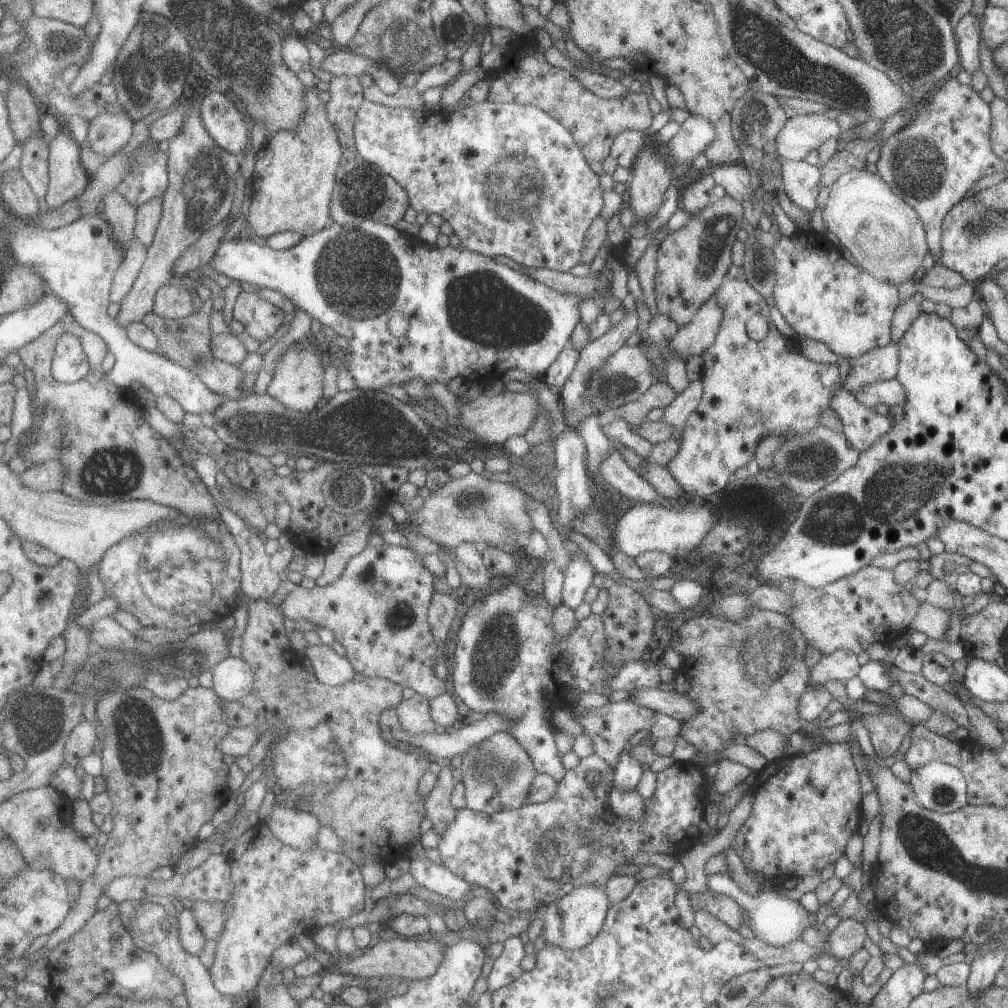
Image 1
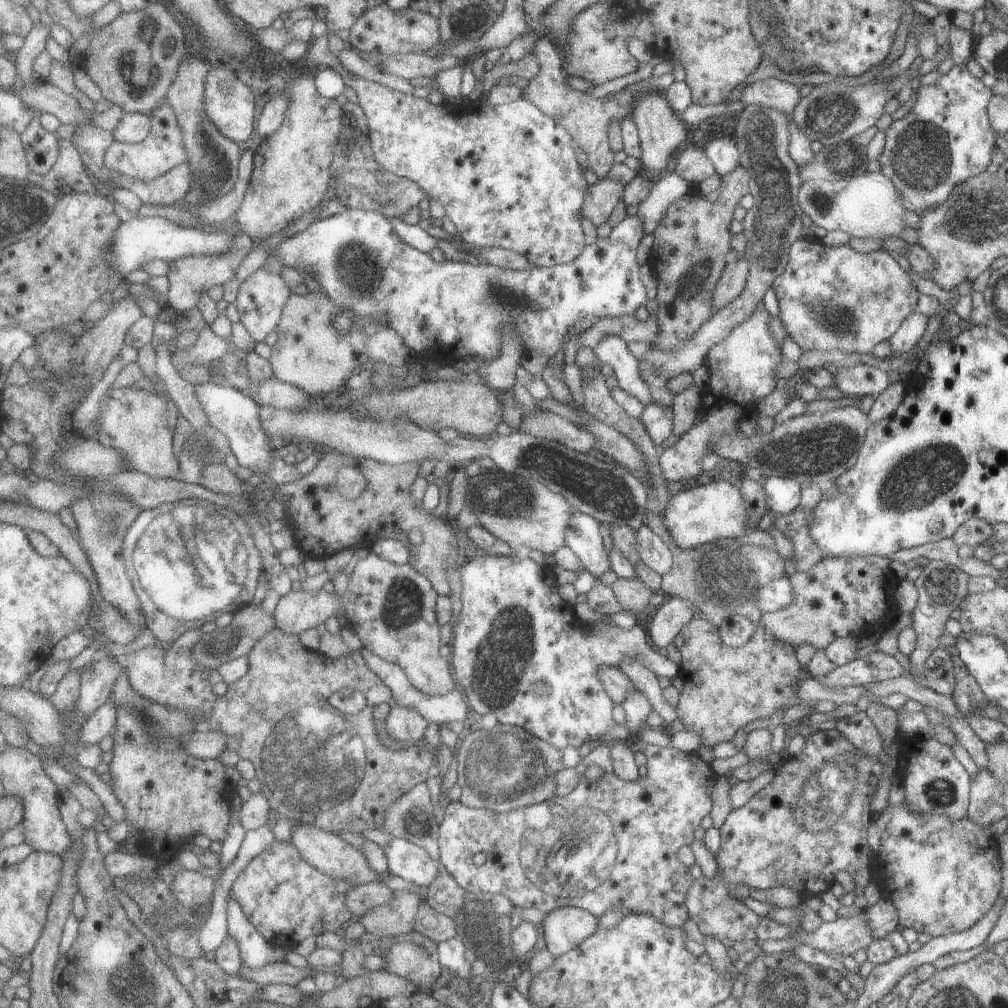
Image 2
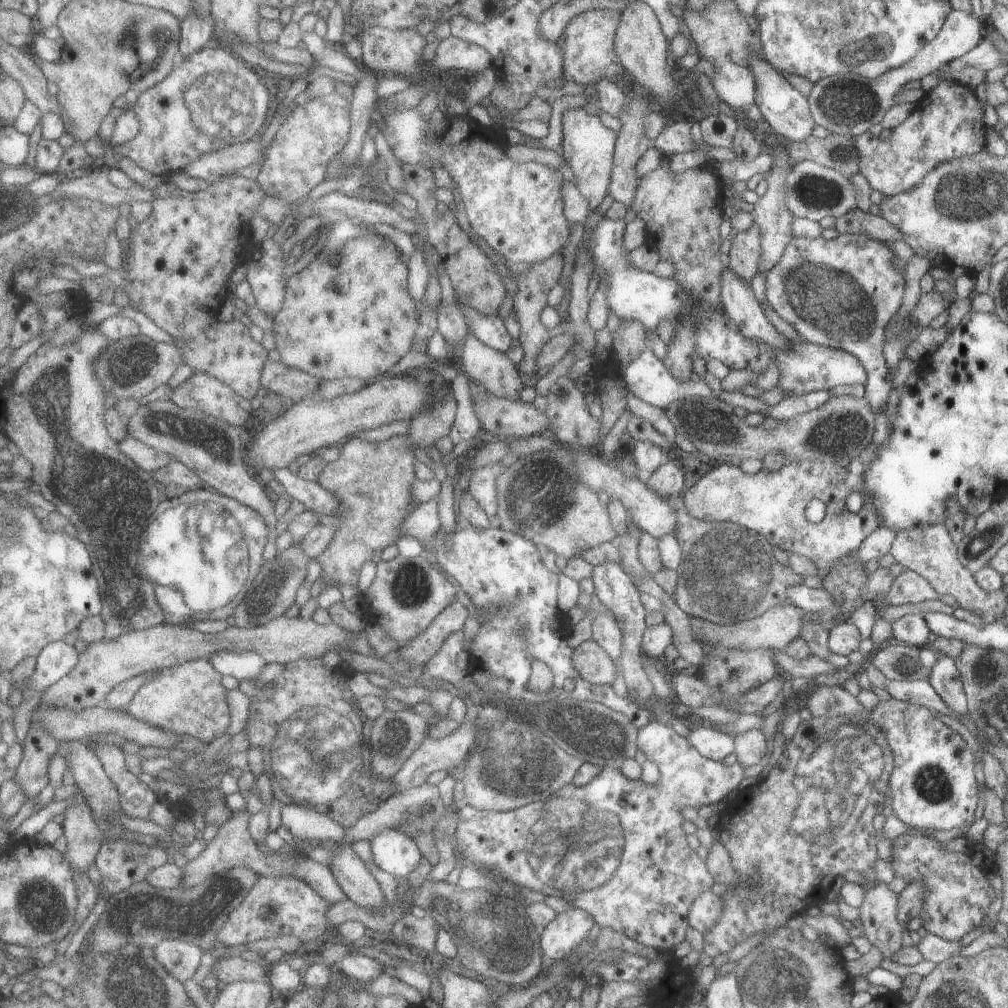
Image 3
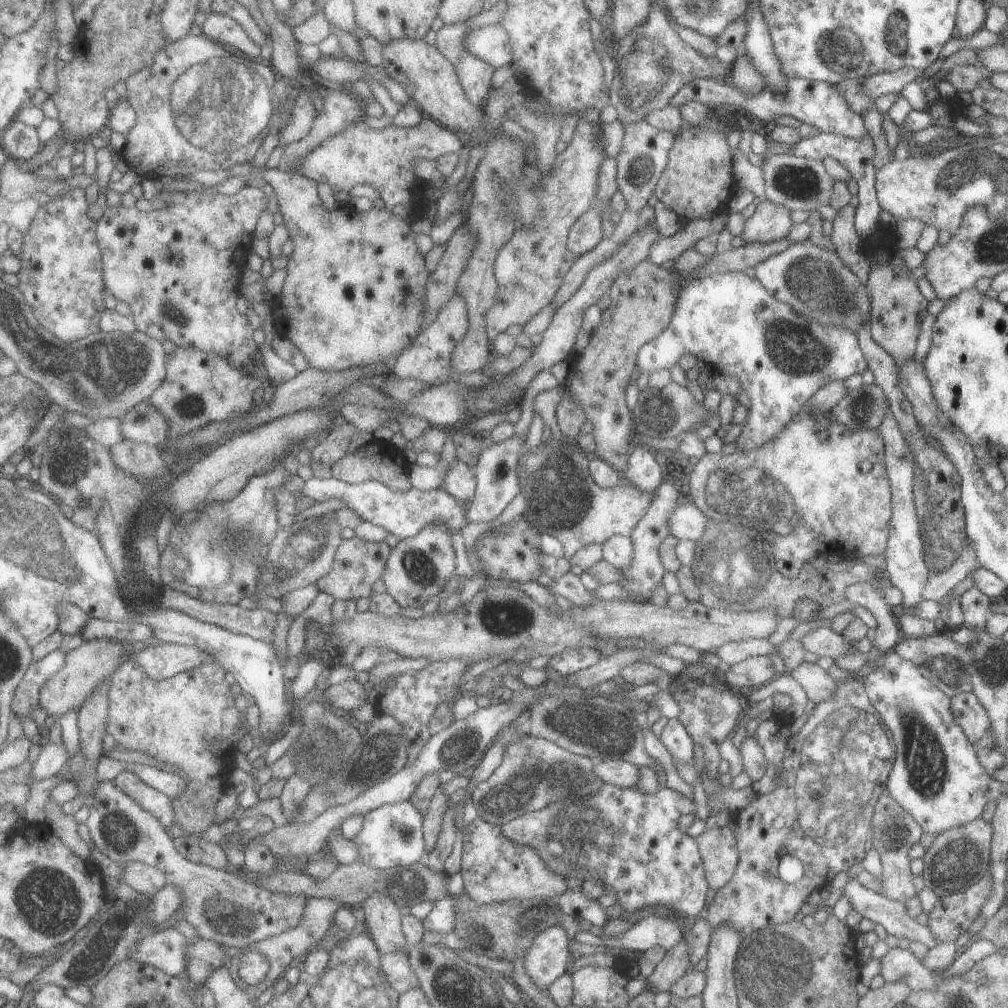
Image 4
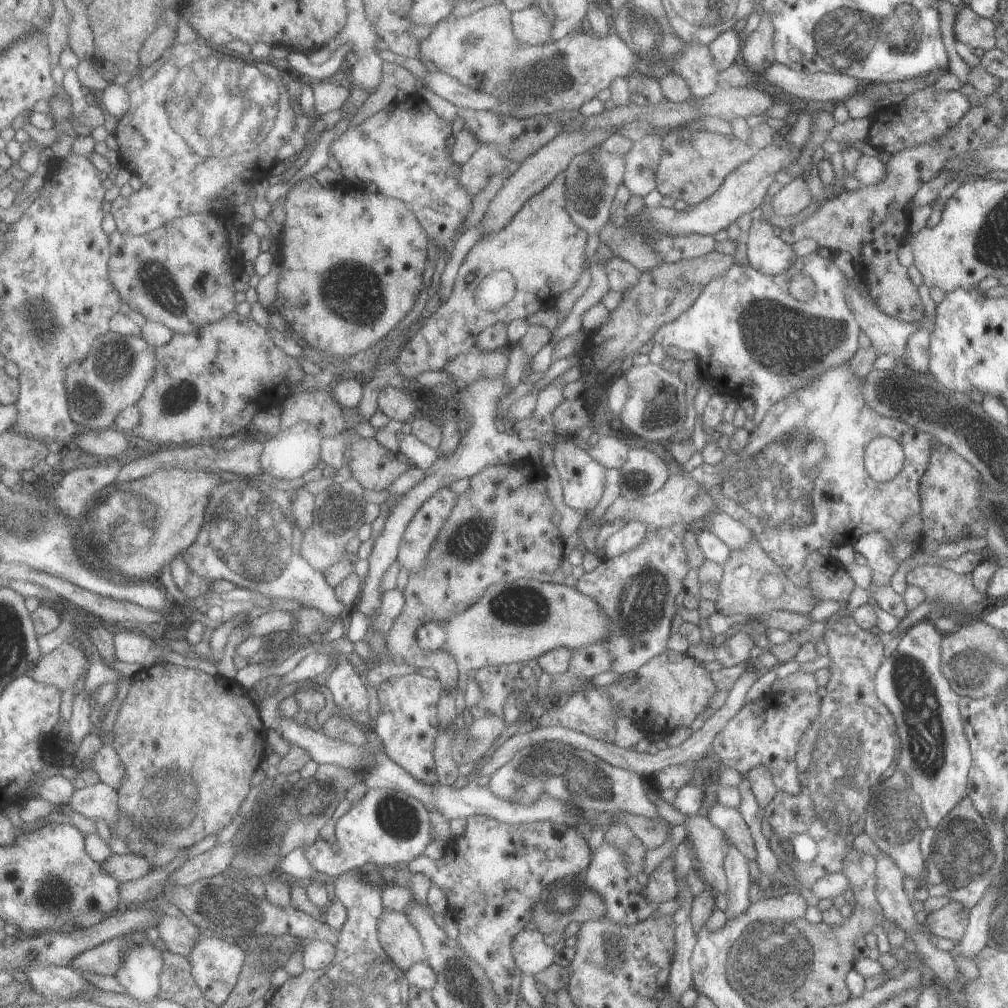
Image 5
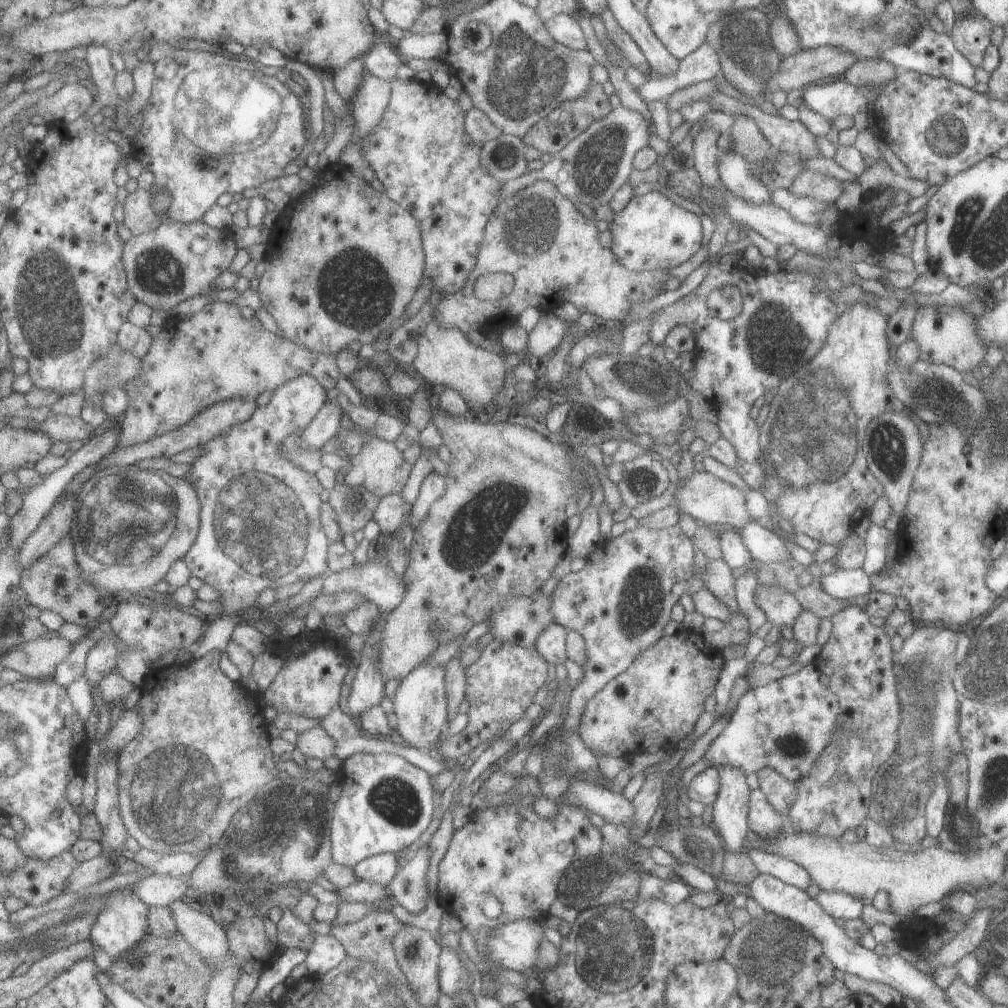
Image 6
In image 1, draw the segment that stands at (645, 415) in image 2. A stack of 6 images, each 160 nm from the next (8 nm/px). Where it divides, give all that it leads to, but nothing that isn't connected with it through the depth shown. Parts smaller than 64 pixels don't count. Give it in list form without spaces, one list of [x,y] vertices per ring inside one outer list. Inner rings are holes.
[[[700,378],[697,382],[691,382],[684,392],[678,393],[678,396],[670,404],[663,406],[662,421],[674,428],[676,438],[682,437],[684,422],[694,412],[694,408],[700,404],[703,392],[704,380]]]

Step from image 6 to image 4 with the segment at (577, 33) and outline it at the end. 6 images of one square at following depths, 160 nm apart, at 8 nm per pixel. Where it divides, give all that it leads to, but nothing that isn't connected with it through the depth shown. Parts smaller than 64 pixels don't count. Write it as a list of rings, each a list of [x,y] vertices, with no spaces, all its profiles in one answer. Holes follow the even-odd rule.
[[[500,24],[472,28],[466,35],[467,42],[463,45],[495,69],[513,61],[513,48],[508,31]]]

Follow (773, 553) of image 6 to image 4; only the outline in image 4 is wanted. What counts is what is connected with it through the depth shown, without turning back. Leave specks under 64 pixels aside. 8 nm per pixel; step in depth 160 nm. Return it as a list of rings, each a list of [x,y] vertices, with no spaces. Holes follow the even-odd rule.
[[[686,500],[678,503],[669,518],[671,534],[676,538],[697,542],[705,534],[708,518],[696,505]]]

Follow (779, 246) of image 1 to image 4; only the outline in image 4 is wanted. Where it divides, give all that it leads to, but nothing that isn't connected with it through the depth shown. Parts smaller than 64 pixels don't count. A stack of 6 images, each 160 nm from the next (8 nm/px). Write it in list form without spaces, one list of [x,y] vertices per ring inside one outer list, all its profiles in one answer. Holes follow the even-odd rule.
[[[810,238],[792,243],[786,250],[769,256],[758,263],[754,270],[755,277],[770,293],[809,319],[816,319],[822,324],[836,323],[857,334],[861,322],[870,317],[871,298],[867,283],[861,284],[854,274],[854,268],[843,264],[834,252],[812,244]],[[889,406],[884,415],[878,430],[886,446],[886,468],[892,484],[892,510],[890,519],[890,532],[887,540],[887,549],[884,552],[886,567],[892,586],[898,587],[903,592],[903,603],[897,611],[900,630],[906,637],[916,637],[923,639],[932,636],[937,632],[934,621],[918,618],[913,615],[913,608],[921,602],[923,598],[922,589],[930,578],[930,573],[922,556],[921,539],[918,534],[919,522],[917,514],[914,514],[915,504],[913,501],[912,478],[914,478],[914,460],[910,456],[908,446],[904,444],[902,432],[896,422],[894,422]]]

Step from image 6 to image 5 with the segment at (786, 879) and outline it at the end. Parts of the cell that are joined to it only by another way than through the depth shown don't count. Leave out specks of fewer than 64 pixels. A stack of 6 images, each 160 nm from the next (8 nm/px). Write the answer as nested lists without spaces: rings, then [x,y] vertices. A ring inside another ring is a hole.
[[[717,802],[709,808],[707,817],[714,826],[723,830],[728,841],[734,843],[745,857],[749,860],[756,860],[757,852],[754,839],[752,839],[750,828],[740,811],[725,807]]]

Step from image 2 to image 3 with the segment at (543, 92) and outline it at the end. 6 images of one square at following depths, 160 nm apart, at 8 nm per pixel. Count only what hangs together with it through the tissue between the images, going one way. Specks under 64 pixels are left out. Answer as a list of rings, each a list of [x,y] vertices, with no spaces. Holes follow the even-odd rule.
[[[580,106],[566,110],[562,116],[563,143],[560,152],[570,164],[577,189],[588,200],[590,210],[594,211],[604,200],[606,188],[609,188],[618,132],[603,125],[598,115],[586,112]]]

